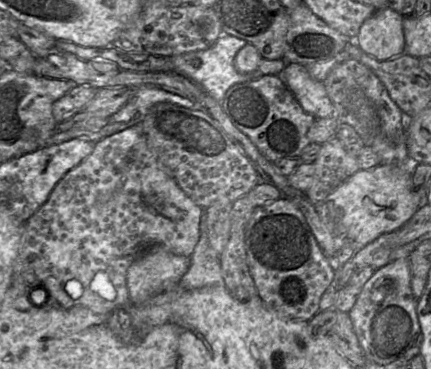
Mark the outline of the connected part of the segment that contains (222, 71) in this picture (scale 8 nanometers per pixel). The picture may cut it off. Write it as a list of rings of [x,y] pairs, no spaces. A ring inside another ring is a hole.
[[[221,34],[217,41],[208,49],[190,52],[178,56],[170,57],[173,64],[173,71],[185,76],[198,84],[201,89],[212,96],[218,102],[222,102],[228,89],[238,83],[257,79],[264,75],[277,75],[281,73],[286,65],[283,59],[269,60],[262,58],[258,68],[251,73],[240,73],[234,67],[234,58],[238,51],[244,47],[247,42],[241,38],[229,34]],[[200,60],[200,66],[194,67],[192,61]]]

